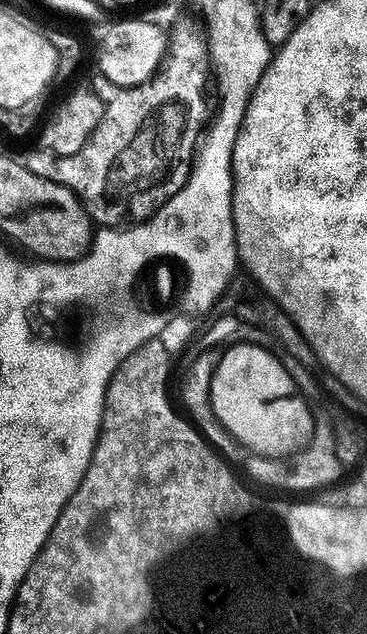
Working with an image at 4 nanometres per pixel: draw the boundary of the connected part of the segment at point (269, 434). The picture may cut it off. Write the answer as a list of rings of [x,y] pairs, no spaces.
[[[237,341],[221,353],[212,380],[212,404],[217,420],[253,455],[284,458],[313,441],[313,407],[291,378],[287,365],[252,342]]]

